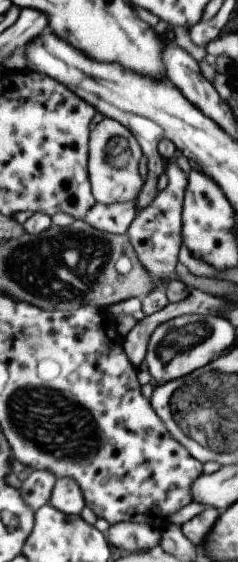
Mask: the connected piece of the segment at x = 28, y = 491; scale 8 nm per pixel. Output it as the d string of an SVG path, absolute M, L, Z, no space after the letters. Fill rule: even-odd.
M32 470L23 480L19 489L20 499L33 509L37 510L49 503L50 494L55 482L55 477L44 470Z

